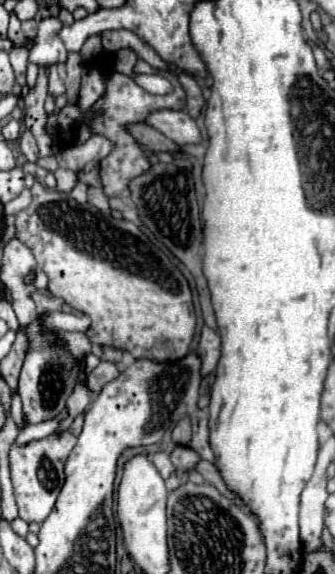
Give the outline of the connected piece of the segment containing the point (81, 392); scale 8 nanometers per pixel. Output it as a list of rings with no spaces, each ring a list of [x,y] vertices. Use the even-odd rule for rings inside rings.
[[[79,377],[79,383],[77,383],[77,389],[71,393],[71,397],[67,399],[67,411],[69,411],[69,417],[67,419],[63,419],[61,423],[59,423],[59,427],[57,427],[57,431],[63,431],[63,429],[67,429],[71,423],[73,423],[73,419],[79,415],[79,413],[83,413],[85,411],[85,407],[89,405],[89,389],[83,385],[83,377]]]

